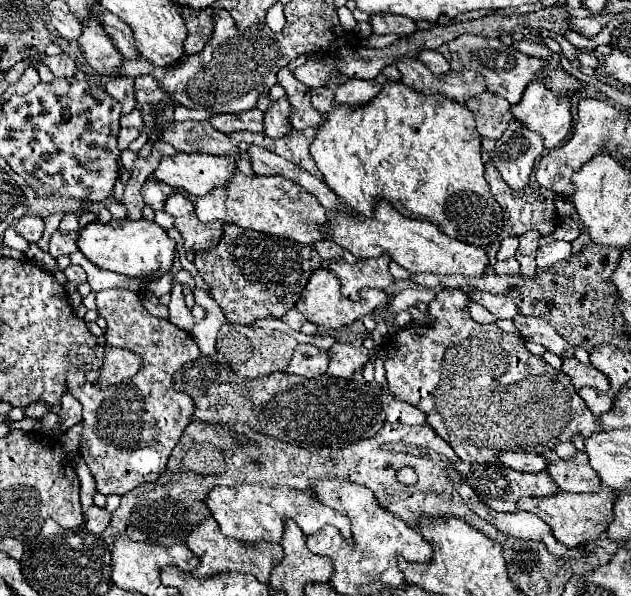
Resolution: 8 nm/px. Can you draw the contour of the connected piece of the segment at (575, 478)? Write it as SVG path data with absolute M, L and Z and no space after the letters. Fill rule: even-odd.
M576 452L570 460L552 460L546 472L564 492L598 492L602 488L600 476L590 466L586 452ZM588 482L592 482L592 488L586 488Z

